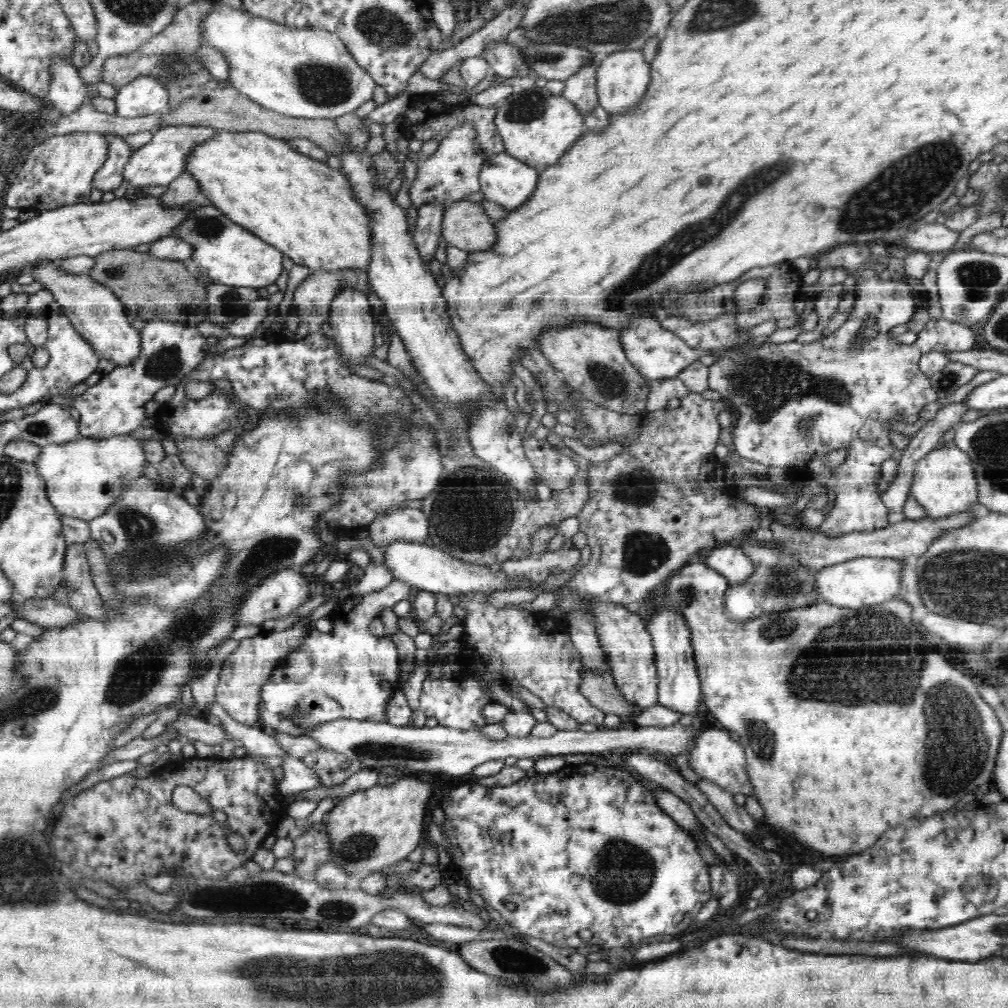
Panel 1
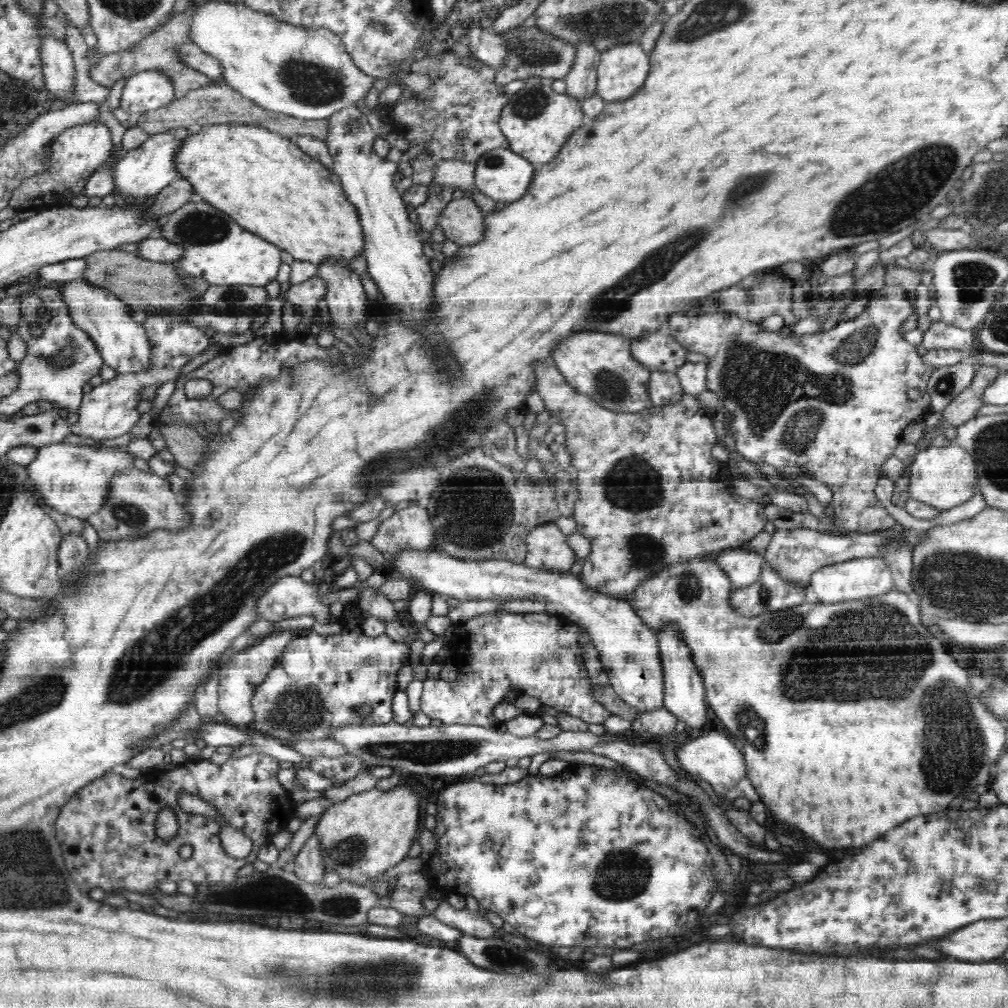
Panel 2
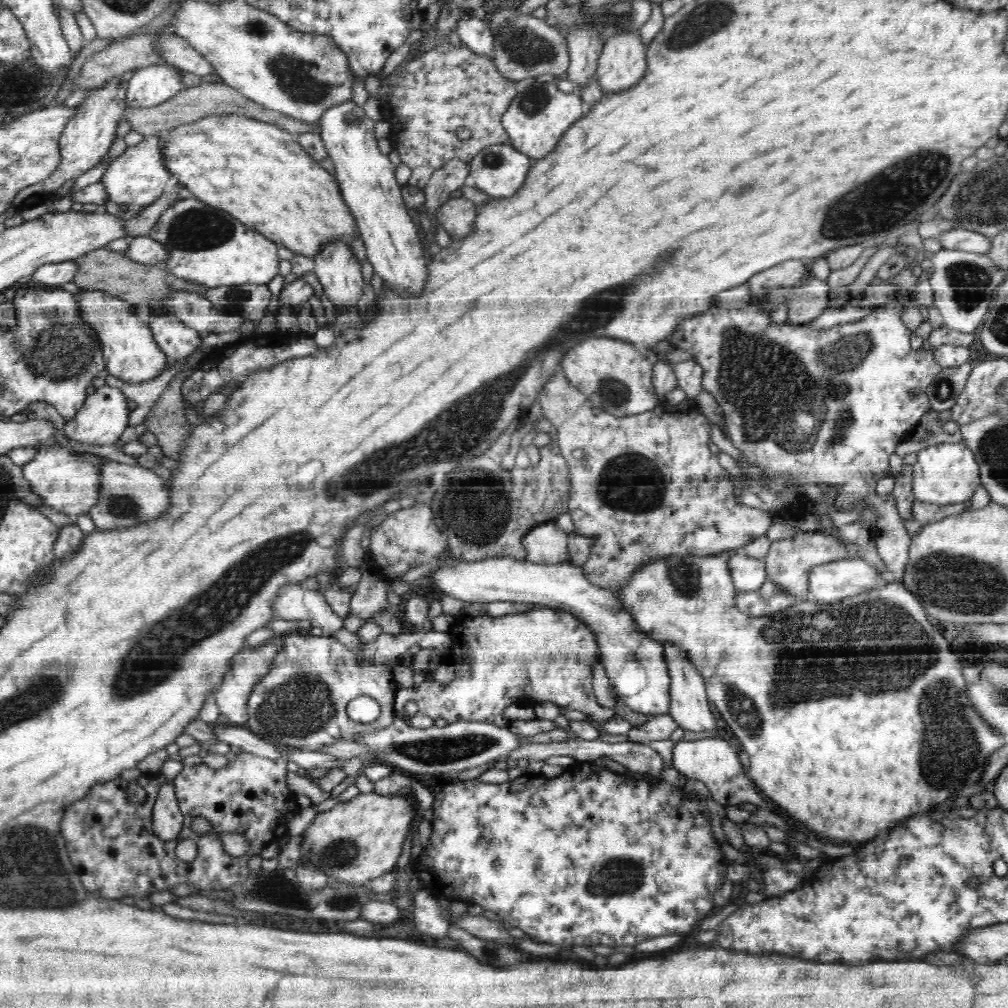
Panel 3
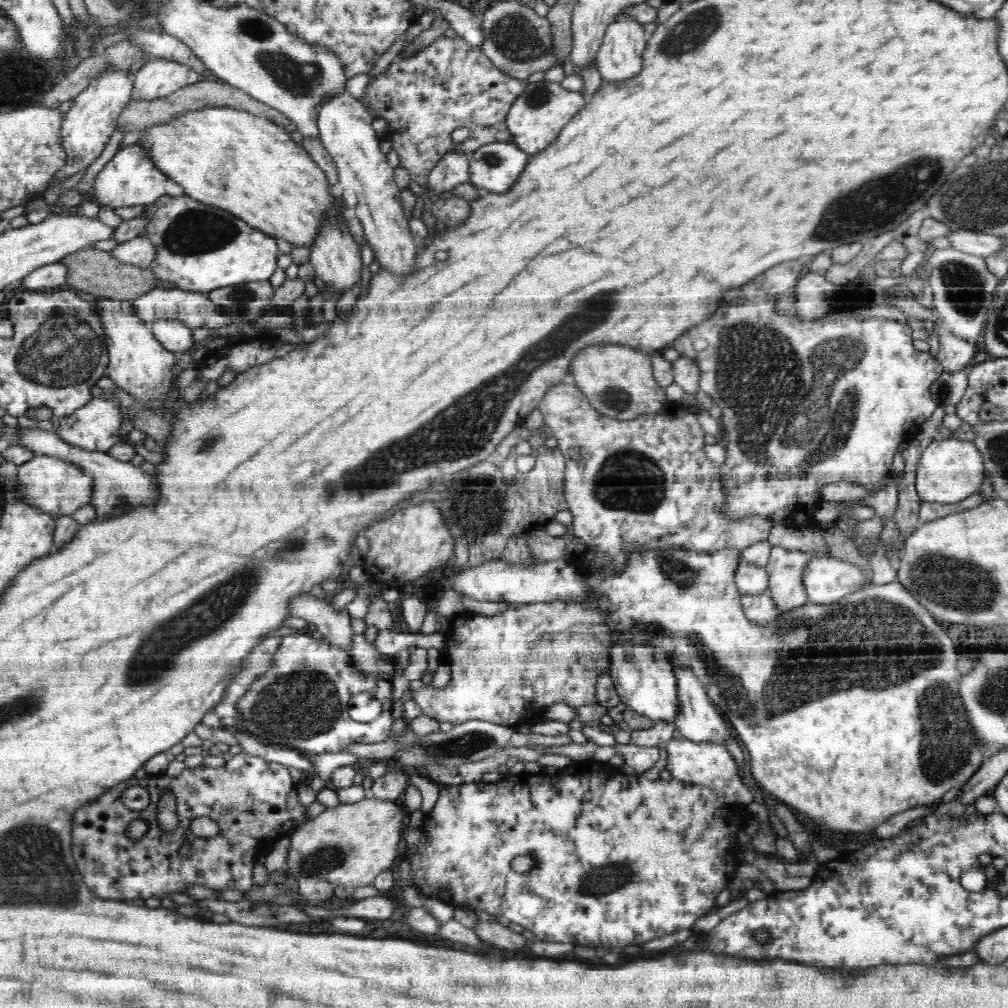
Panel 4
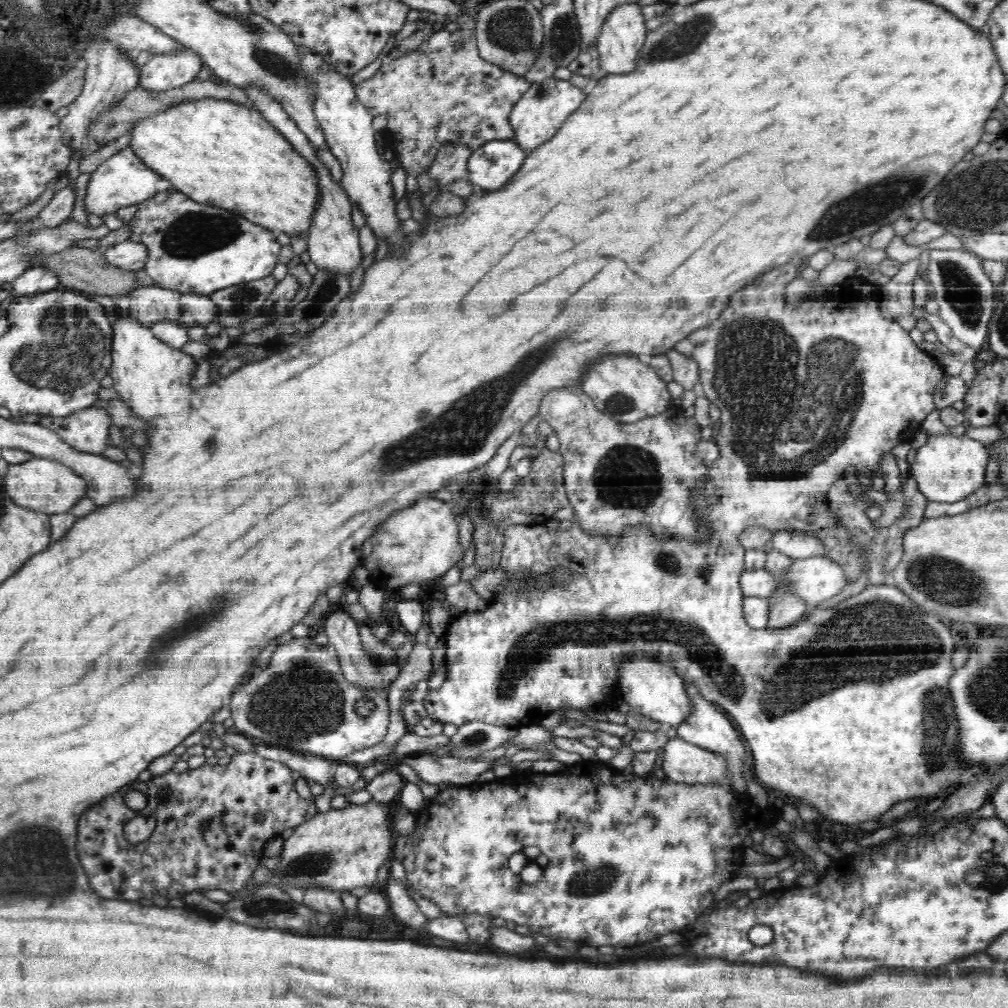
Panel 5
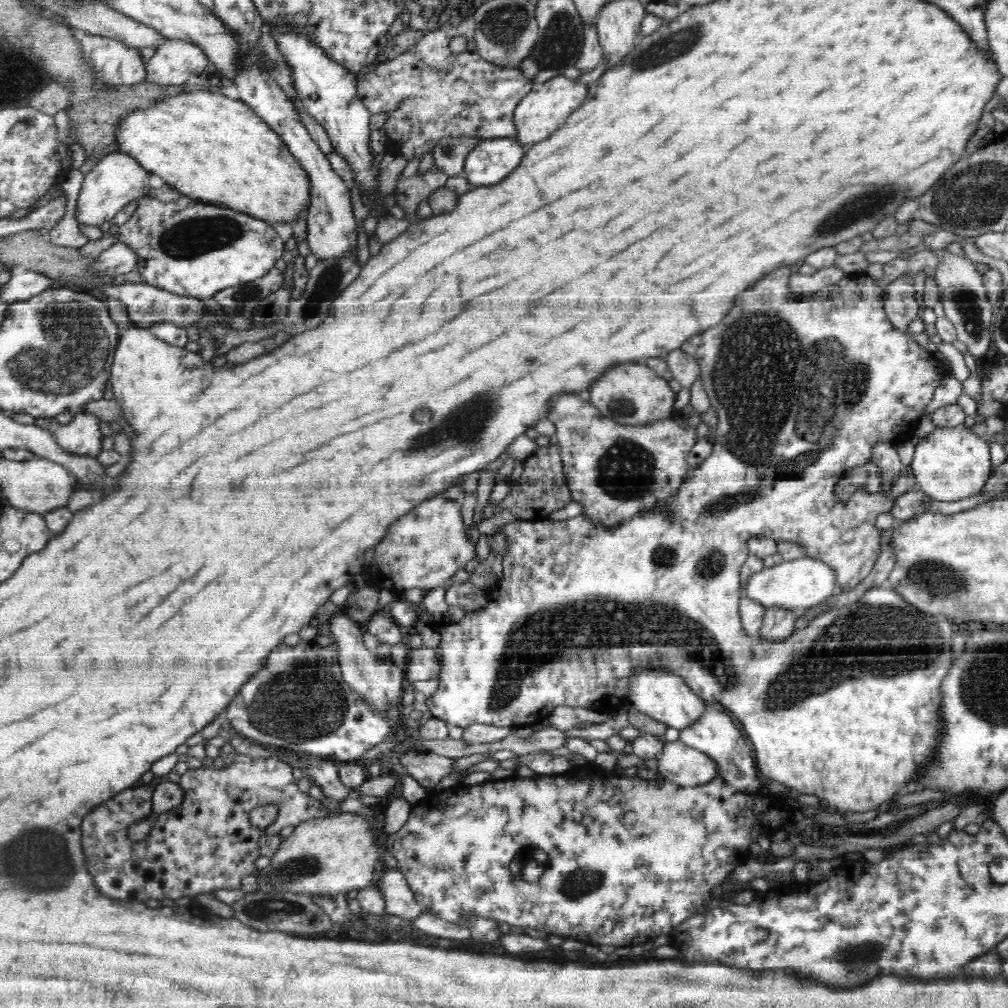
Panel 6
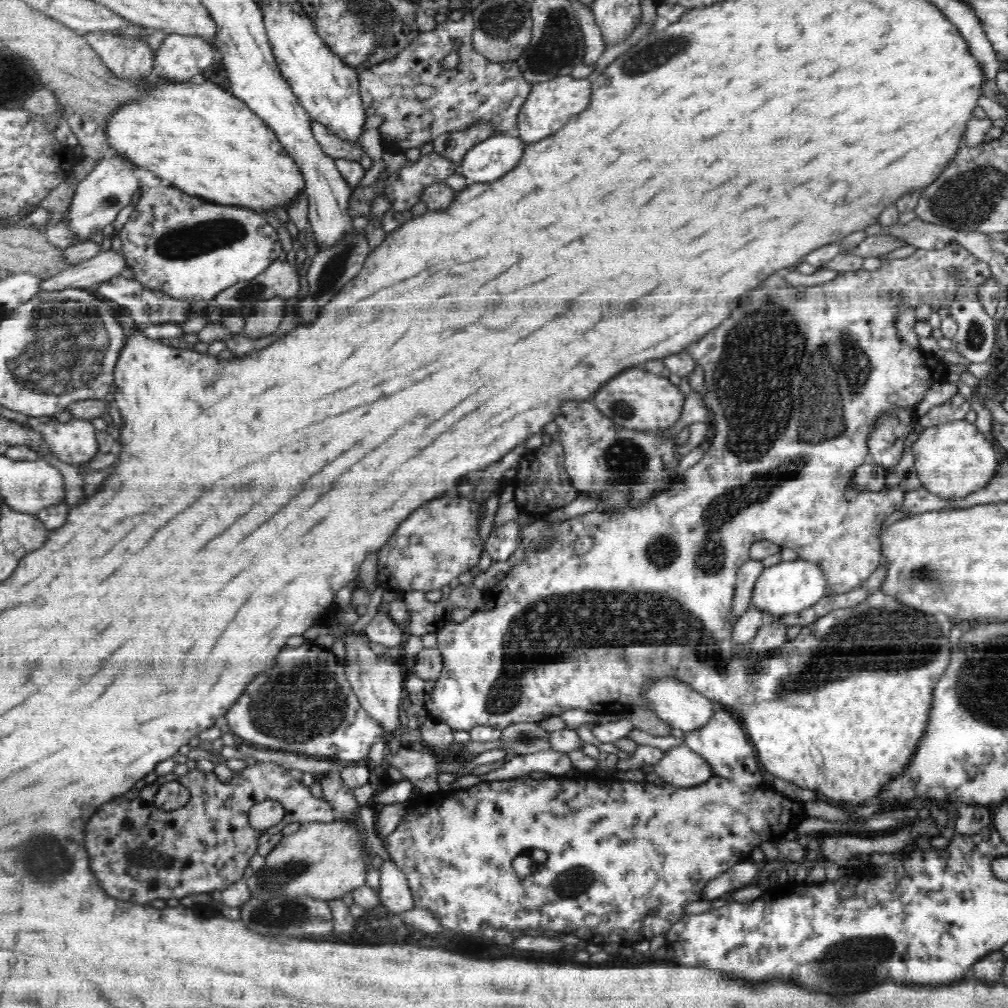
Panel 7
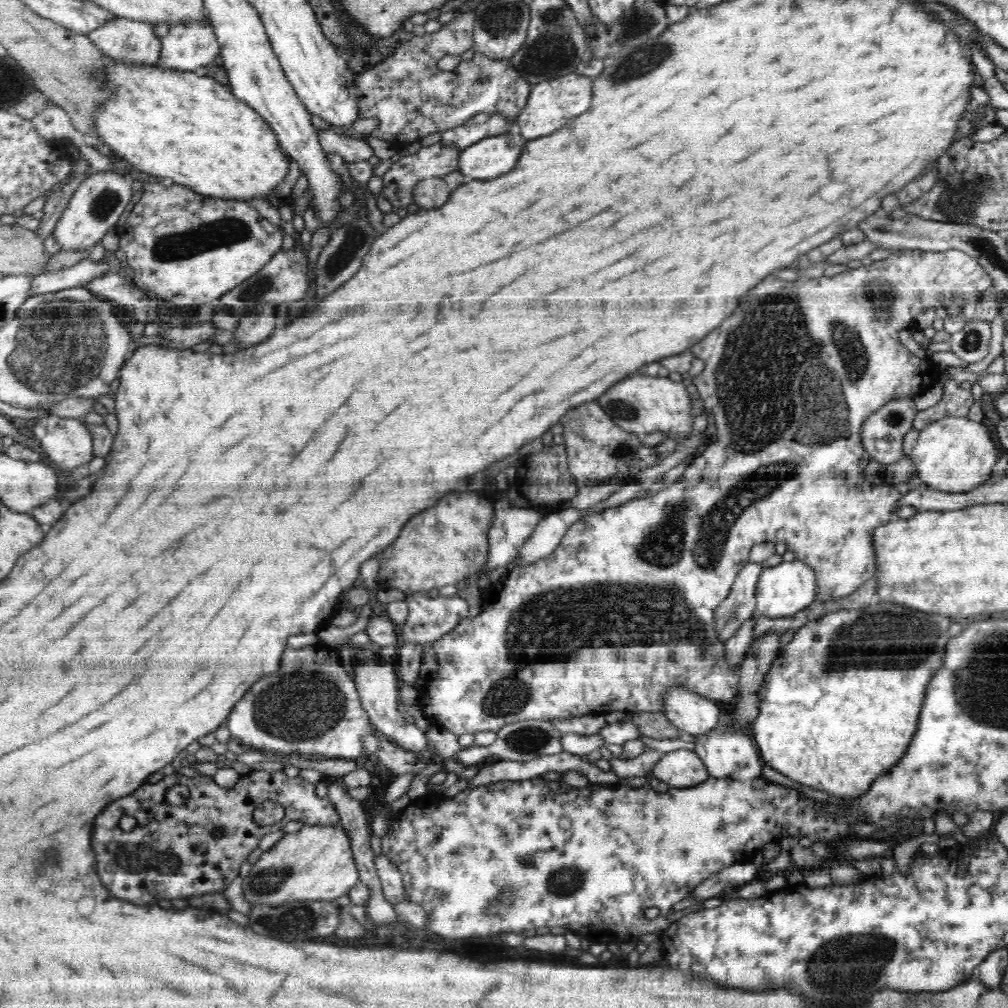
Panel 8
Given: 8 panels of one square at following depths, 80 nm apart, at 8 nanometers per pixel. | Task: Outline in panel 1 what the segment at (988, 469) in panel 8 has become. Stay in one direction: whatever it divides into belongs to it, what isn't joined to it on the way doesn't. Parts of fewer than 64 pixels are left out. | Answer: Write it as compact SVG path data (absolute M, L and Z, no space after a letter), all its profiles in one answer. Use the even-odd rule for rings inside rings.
M940 446L917 462L910 492L932 519L965 512L978 501L977 481L973 467L971 457L962 449L958 449L957 446L952 448Z

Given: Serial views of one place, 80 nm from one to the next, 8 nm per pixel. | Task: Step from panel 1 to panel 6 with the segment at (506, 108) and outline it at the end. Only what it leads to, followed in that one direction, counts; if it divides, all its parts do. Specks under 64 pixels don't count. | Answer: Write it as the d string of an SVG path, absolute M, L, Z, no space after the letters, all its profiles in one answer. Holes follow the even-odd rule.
M563 74L543 83L533 83L531 91L524 96L515 110L513 123L516 125L517 131L514 136L520 144L526 147L546 140L552 136L552 133L564 126L572 112L584 104L588 91L588 85L577 83L576 80L564 77Z

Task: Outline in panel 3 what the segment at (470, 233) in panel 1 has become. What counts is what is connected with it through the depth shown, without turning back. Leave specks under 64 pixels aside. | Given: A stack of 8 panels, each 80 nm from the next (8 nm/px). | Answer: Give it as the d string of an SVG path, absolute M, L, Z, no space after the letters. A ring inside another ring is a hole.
M461 196L447 200L436 210L435 216L448 235L460 238L473 224L476 212L477 206L471 200Z

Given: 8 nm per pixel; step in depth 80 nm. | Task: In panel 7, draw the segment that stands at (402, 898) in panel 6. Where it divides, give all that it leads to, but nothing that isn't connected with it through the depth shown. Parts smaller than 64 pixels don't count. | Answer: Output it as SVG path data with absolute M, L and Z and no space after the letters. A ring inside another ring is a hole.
M392 860L384 861L379 871L381 877L378 891L381 904L396 915L412 910L415 904L404 871L399 869Z

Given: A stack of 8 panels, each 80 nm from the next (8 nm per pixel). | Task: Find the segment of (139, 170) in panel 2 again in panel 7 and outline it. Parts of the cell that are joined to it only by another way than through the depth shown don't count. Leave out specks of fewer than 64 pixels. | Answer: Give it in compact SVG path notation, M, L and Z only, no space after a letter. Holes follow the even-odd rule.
M116 155L114 160L102 159L77 185L70 204L70 230L78 236L78 240L88 240L92 232L102 230L112 224L116 214L128 206L136 190L140 188L140 179L134 171L130 160ZM114 160L120 160L114 164Z

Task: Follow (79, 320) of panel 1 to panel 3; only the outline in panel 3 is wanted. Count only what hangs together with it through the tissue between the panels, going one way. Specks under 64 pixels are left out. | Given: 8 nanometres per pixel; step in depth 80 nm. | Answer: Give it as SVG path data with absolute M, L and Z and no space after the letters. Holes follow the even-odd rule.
M82 289L79 294L82 319L98 331L104 360L107 360L105 374L124 382L138 384L156 378L167 366L168 356L156 344L150 327L138 321L132 304L102 291Z

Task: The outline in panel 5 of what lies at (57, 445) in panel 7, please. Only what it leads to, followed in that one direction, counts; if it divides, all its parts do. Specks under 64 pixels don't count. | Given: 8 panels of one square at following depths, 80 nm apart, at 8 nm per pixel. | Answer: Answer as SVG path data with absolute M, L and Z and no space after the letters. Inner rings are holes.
M98 403L65 417L42 416L39 423L78 452L102 455L111 447L112 417Z

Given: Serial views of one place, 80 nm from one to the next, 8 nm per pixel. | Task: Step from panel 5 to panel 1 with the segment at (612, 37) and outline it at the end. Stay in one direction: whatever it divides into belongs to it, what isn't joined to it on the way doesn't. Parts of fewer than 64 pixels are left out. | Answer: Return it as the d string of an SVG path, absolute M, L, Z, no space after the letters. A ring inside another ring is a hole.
M618 49L604 55L597 67L596 78L599 106L609 114L627 111L645 96L651 78L651 64L644 61L640 49Z

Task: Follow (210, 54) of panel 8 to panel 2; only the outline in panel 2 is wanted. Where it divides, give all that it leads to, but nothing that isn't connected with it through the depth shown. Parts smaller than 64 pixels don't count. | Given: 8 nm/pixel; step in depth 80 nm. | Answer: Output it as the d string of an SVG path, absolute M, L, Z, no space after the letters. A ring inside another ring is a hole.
M156 69L134 74L126 80L123 89L119 108L132 119L172 103L175 95L170 77Z

